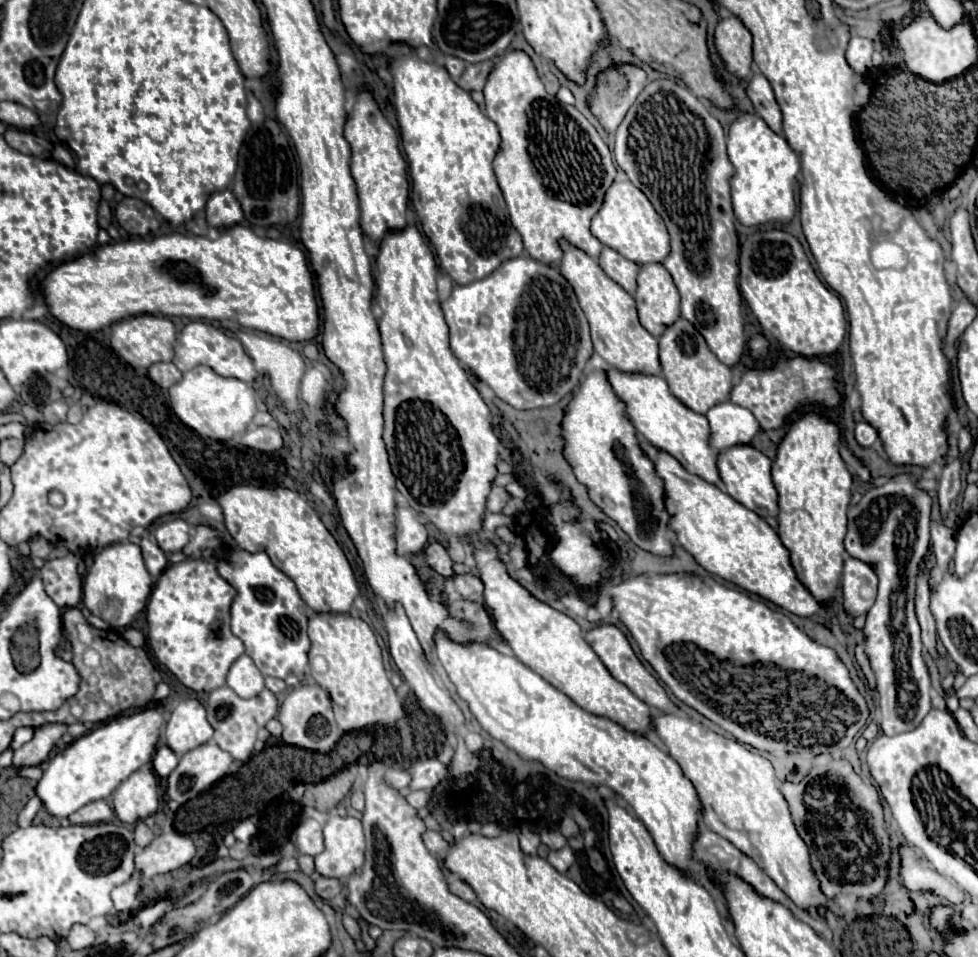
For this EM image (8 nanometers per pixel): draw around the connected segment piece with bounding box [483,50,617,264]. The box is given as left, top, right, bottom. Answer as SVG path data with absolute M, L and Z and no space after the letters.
M507 50L493 64L483 88L483 96L487 116L497 124L501 136L501 144L493 160L493 170L503 190L511 222L521 234L529 256L543 264L555 264L559 262L557 240L567 238L573 246L585 250L591 258L597 258L603 244L593 238L589 226L593 214L597 214L597 210L601 208L605 190L611 186L617 170L613 164L613 156L595 126L575 106L561 104L557 98L545 92L545 86L539 80L529 54L525 54L523 50Z

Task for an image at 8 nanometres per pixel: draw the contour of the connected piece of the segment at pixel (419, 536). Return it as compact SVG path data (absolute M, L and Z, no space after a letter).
M397 508L397 534L395 534L395 552L399 556L413 556L421 552L427 544L427 530L417 518L415 510Z

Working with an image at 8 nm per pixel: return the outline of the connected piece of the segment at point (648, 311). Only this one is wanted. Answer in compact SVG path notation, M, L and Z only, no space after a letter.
M643 264L639 268L635 302L643 328L655 338L679 318L679 292L663 264Z

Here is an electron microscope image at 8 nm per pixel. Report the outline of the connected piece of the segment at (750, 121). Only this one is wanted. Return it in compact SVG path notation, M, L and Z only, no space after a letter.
M743 112L729 128L727 154L735 166L731 198L741 224L757 226L767 222L789 222L797 210L793 200L793 180L799 172L799 156L787 140L775 134L757 114Z

